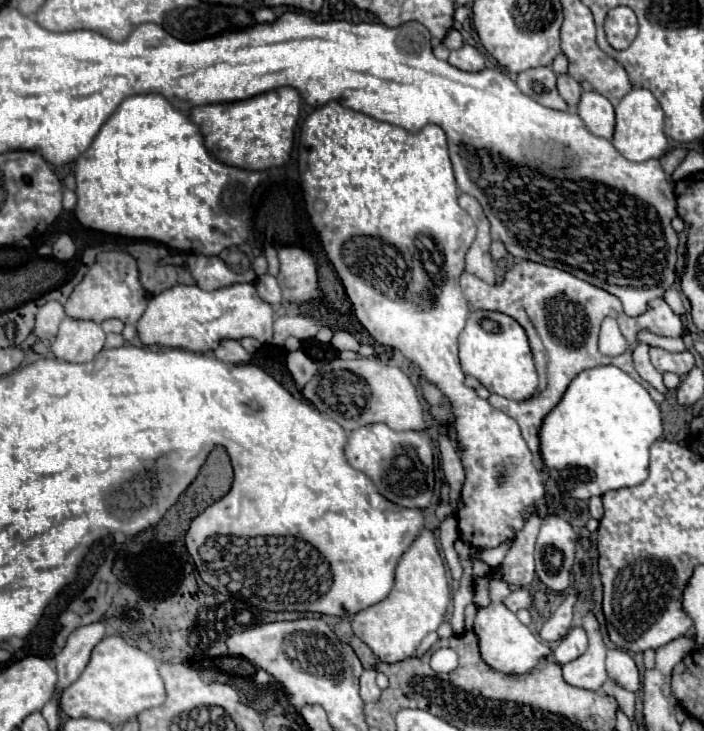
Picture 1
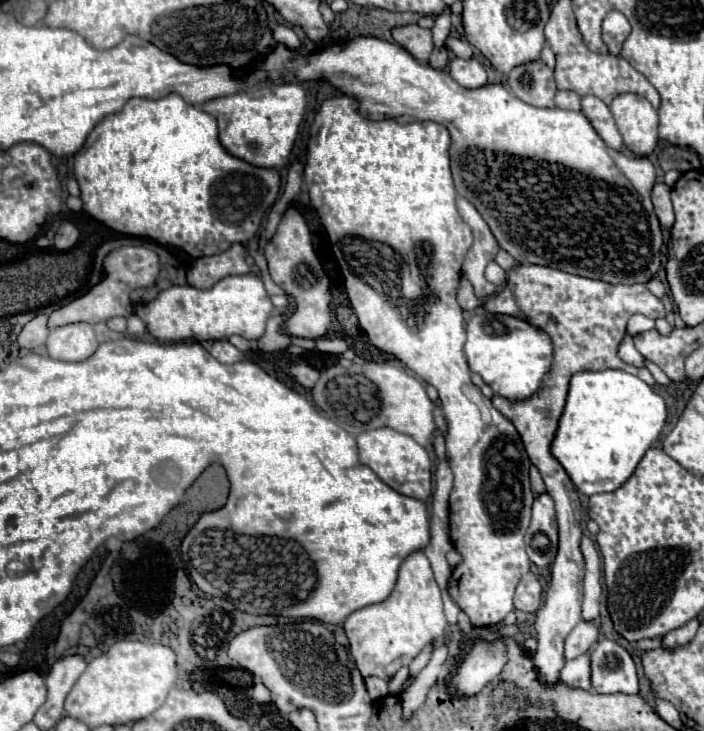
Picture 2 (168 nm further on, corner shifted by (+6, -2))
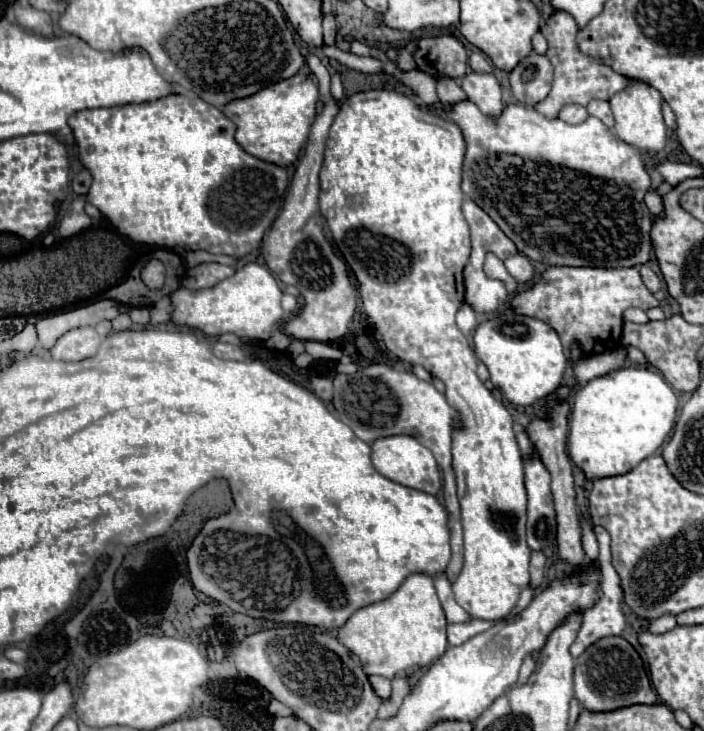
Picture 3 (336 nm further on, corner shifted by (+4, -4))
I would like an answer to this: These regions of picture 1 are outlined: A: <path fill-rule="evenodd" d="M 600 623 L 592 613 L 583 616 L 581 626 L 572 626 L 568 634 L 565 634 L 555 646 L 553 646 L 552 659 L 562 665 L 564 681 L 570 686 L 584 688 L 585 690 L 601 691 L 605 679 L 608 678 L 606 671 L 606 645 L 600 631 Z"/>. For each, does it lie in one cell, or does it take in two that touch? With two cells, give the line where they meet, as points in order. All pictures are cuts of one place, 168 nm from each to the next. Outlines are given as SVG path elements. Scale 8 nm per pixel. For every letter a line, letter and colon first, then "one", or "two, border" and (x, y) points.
A: two, border (581, 626), (587, 637), (586, 650), (562, 665)

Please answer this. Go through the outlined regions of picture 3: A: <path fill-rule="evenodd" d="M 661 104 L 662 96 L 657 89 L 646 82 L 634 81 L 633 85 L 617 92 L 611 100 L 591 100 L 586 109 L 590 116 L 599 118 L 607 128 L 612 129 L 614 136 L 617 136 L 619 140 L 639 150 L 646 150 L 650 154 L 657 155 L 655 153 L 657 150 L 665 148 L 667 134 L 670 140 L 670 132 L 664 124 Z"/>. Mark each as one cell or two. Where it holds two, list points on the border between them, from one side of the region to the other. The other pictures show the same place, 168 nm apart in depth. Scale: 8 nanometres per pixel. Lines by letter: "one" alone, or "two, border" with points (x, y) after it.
A: two, border (608, 100), (614, 119), (613, 129)

